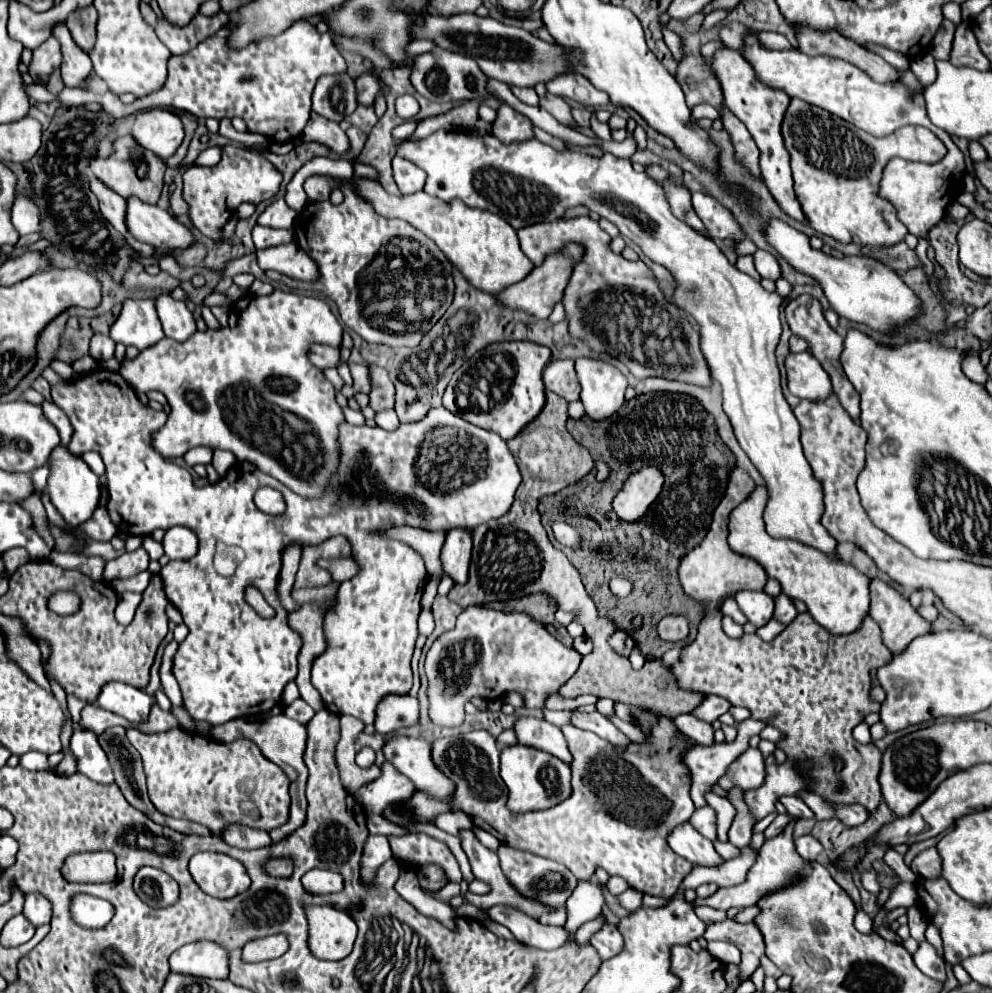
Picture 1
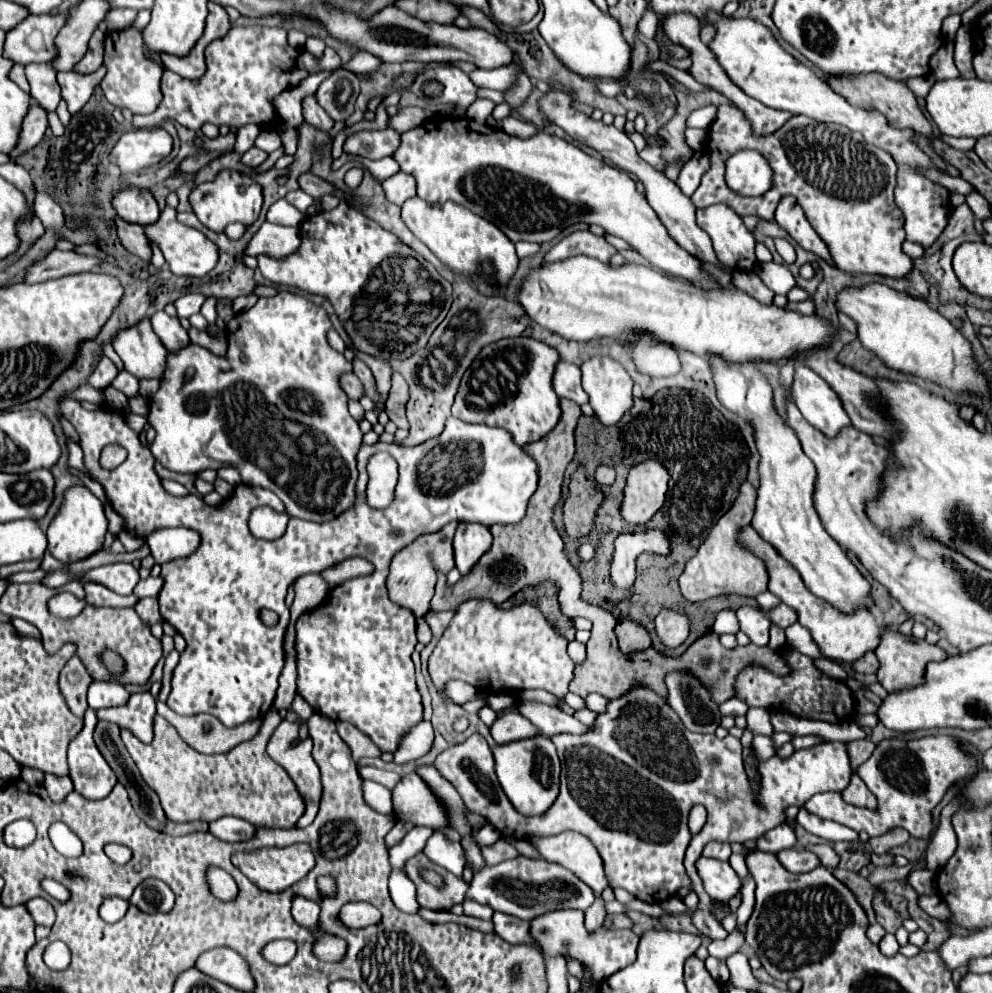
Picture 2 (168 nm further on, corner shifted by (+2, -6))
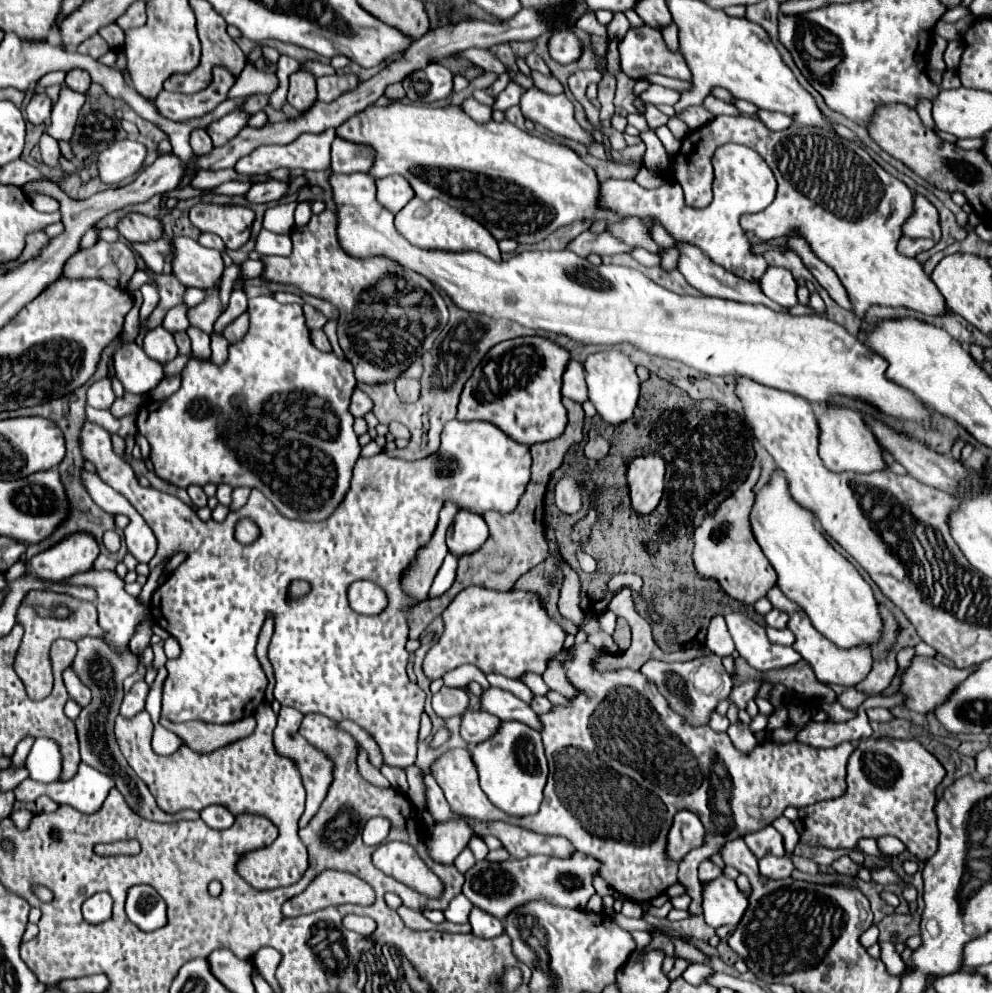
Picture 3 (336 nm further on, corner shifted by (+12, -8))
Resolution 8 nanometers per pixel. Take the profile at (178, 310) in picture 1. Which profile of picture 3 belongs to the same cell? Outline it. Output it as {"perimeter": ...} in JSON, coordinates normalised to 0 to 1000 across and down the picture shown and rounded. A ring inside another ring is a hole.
{"perimeter":[[[163,328],[147,334],[145,338],[145,354],[149,356],[149,361],[155,361],[161,367],[167,367],[171,363],[177,361],[179,350],[175,346],[175,338],[165,332]]]}

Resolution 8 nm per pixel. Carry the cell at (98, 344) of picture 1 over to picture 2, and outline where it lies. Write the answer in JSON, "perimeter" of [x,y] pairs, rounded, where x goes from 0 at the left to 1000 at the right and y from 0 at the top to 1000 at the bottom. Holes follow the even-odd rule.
{"perimeter":[[[101,359],[101,363],[95,367],[95,371],[89,379],[89,387],[99,391],[99,393],[105,393],[111,389],[117,375],[119,375],[119,371],[115,369],[115,365],[109,359]]]}

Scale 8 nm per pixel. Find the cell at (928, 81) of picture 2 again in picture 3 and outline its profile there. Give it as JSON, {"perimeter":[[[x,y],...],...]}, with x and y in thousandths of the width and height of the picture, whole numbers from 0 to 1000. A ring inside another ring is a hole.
{"perimeter":[[[931,101],[931,103],[925,107],[925,115],[927,115],[929,123],[931,123],[938,131],[944,131],[944,125],[942,125],[942,119],[940,119],[940,105],[938,105],[938,103]]]}

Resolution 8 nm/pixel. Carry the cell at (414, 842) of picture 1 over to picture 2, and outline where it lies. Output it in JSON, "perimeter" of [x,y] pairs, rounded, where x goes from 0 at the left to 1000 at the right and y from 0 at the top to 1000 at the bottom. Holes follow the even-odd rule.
{"perimeter":[[[438,838],[429,852],[427,852],[427,860],[442,872],[450,874],[452,878],[456,878],[458,882],[466,882],[468,876],[468,858],[464,848],[454,848],[452,844],[448,844],[448,840]]]}

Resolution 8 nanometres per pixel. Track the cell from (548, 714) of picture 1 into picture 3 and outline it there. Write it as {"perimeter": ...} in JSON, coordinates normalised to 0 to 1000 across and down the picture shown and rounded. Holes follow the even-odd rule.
{"perimeter":[[[446,691],[444,697],[435,701],[435,713],[444,723],[466,721],[470,717],[470,709],[472,709],[472,701],[464,693]]]}

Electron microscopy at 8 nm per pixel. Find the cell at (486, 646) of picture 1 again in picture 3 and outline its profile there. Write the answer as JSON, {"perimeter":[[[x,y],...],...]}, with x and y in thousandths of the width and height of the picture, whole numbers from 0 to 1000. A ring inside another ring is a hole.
{"perimeter":[[[486,590],[466,594],[446,618],[448,638],[435,649],[427,665],[427,679],[433,685],[468,667],[478,667],[488,679],[500,677],[510,683],[524,683],[530,677],[548,679],[552,661],[569,653],[571,636],[550,618],[544,600],[538,596],[498,596]]]}

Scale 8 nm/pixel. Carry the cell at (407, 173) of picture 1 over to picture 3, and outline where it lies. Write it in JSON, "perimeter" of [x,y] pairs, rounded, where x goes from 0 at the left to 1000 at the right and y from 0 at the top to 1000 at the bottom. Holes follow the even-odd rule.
{"perimeter":[[[405,177],[383,179],[383,181],[379,181],[379,189],[381,189],[383,205],[387,205],[397,216],[401,211],[405,211],[417,199],[417,191],[411,187],[409,179],[405,179]]]}

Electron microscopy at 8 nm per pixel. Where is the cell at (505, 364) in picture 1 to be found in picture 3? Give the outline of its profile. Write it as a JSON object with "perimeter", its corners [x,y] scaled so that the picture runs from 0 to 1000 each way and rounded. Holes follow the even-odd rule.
{"perimeter":[[[528,338],[500,346],[470,385],[462,407],[462,423],[490,423],[528,447],[558,443],[571,433],[567,407],[567,373],[575,354],[548,338]]]}

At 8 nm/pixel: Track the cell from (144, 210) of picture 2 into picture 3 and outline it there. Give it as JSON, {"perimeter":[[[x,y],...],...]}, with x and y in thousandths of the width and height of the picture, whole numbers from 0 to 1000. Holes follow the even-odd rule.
{"perimeter":[[[129,216],[119,226],[119,234],[131,246],[135,246],[135,244],[153,244],[153,242],[159,242],[165,236],[165,230],[163,230],[161,222],[147,220],[143,216]]]}

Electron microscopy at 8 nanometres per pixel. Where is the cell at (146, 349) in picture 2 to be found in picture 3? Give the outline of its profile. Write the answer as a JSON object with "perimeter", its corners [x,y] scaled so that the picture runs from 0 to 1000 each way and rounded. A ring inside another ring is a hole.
{"perimeter":[[[137,344],[117,352],[115,371],[117,381],[131,397],[149,397],[165,381],[163,367],[151,363]]]}

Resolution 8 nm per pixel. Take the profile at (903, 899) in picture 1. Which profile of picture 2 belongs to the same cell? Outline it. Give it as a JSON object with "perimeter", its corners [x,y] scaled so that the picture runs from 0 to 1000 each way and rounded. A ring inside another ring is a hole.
{"perimeter":[[[891,941],[891,945],[887,947],[887,959],[891,961],[891,963],[901,963],[903,959],[905,959],[905,947],[903,947],[903,943],[901,941]]]}

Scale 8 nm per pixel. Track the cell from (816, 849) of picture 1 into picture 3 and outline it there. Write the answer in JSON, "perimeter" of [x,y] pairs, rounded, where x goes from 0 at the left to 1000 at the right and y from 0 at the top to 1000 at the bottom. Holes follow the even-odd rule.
{"perimeter":[[[770,862],[764,868],[764,872],[766,872],[766,880],[770,884],[776,884],[776,886],[790,886],[800,876],[800,870],[798,870],[796,862],[788,862],[788,864],[784,864],[784,862]]]}

